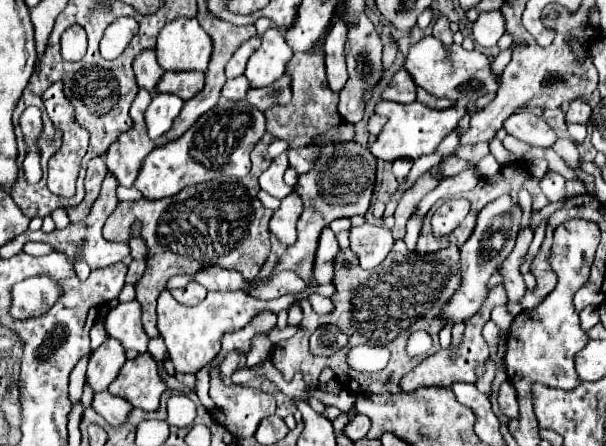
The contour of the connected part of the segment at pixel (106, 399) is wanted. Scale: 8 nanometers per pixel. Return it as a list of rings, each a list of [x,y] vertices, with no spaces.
[[[109,391],[95,393],[91,405],[113,427],[123,425],[129,417],[129,411],[133,409],[133,405],[129,405],[129,401],[125,401],[123,397],[115,397]]]

